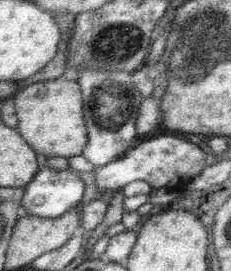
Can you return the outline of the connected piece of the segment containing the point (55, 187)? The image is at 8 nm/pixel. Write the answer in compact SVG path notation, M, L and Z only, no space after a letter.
M38 170L25 185L21 197L21 214L38 218L55 218L70 208L81 205L84 182L76 171Z

